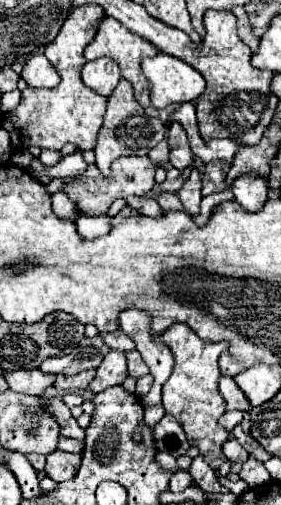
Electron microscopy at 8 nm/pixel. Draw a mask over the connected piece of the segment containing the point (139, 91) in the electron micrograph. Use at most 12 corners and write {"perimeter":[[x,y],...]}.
{"perimeter":[[104,17],[88,61],[110,57],[132,83],[142,107],[150,105],[144,57],[158,53],[150,41]]}

